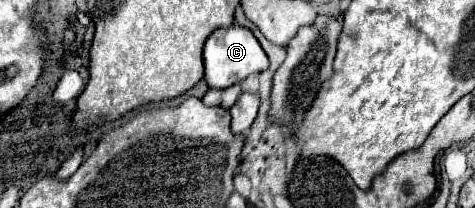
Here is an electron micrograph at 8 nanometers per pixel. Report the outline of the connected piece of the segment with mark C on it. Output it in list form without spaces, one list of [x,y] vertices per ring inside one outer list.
[[[230,26],[226,30],[216,30],[204,44],[204,80],[208,88],[228,88],[236,82],[242,82],[254,72],[262,72],[268,68],[268,58],[248,28]]]

